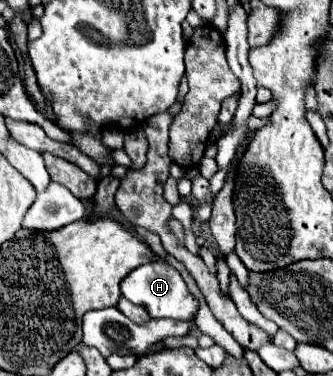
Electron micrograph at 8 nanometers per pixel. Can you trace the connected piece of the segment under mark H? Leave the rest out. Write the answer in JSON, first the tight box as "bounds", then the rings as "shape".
{"bounds":[122,259,198,319],"shape":[[[154,259],[148,265],[140,265],[138,269],[134,269],[132,273],[128,273],[122,279],[122,295],[134,303],[134,305],[142,305],[146,307],[146,311],[154,317],[154,319],[190,319],[198,307],[196,297],[188,291],[184,279],[180,277],[180,273],[166,261],[162,259]]]}

